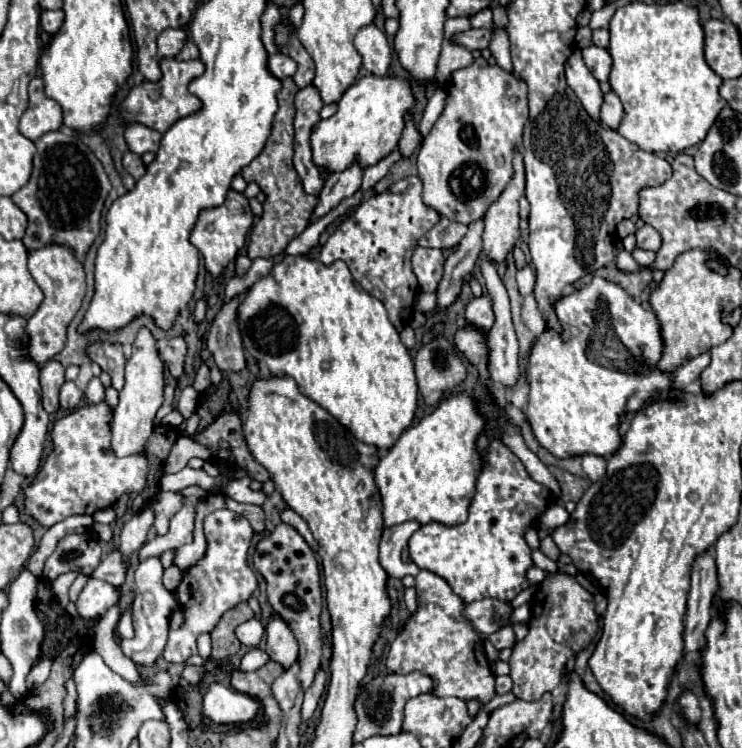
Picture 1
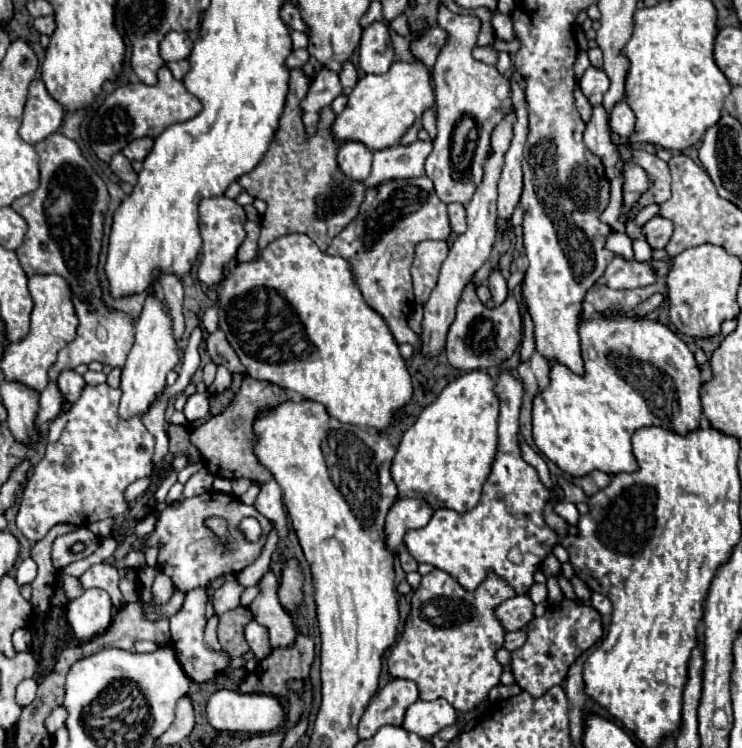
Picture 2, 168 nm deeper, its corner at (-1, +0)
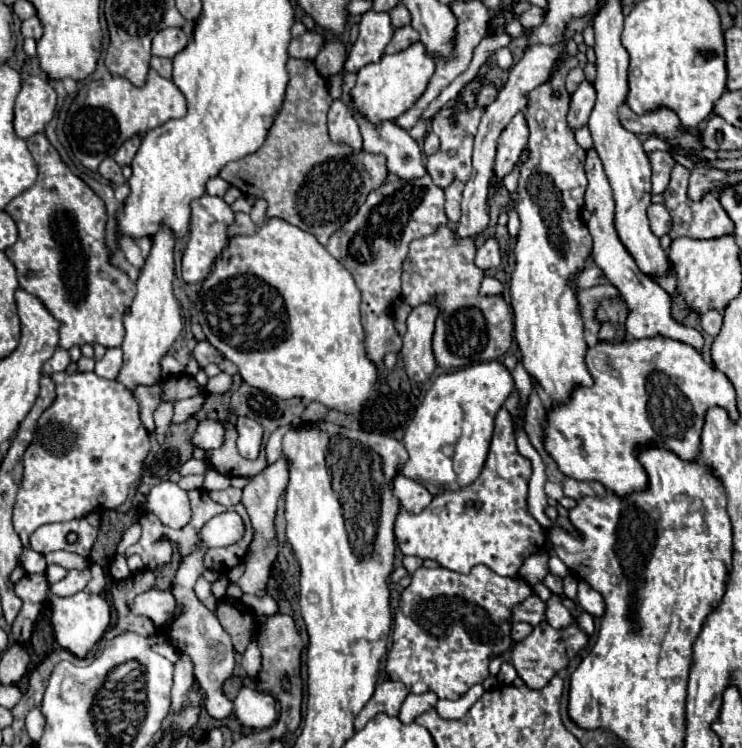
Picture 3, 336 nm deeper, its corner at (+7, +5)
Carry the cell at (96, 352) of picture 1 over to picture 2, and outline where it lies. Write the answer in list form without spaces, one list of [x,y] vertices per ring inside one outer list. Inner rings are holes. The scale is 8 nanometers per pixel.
[[[55,132],[37,142],[35,150],[39,154],[41,184],[25,200],[21,196],[11,204],[11,208],[19,216],[23,216],[29,226],[23,244],[15,252],[27,276],[57,274],[67,280],[75,314],[79,318],[77,338],[59,352],[59,358],[49,372],[49,386],[41,392],[39,412],[35,418],[35,428],[39,430],[45,422],[51,422],[61,414],[61,394],[55,386],[59,372],[65,368],[75,368],[79,364],[89,364],[93,360],[109,364],[113,368],[123,368],[135,340],[135,324],[127,312],[107,308],[101,296],[97,264],[103,238],[103,220],[109,206],[109,192],[103,180],[81,156],[79,146],[61,132]]]

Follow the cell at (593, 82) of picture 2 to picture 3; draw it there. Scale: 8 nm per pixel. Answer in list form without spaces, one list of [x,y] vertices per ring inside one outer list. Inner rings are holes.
[[[585,79],[577,87],[577,91],[571,95],[571,109],[569,109],[569,115],[567,115],[569,127],[579,129],[581,125],[585,125],[593,105],[595,105],[595,87],[589,79]]]

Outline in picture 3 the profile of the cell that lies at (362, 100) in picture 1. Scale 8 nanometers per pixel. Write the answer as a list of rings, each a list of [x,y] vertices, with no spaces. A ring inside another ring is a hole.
[[[413,43],[395,55],[383,55],[379,63],[369,63],[359,69],[357,83],[351,89],[351,109],[355,115],[367,119],[375,127],[379,127],[383,121],[393,121],[415,105],[415,101],[427,89],[433,71],[435,61],[425,53],[423,43]]]

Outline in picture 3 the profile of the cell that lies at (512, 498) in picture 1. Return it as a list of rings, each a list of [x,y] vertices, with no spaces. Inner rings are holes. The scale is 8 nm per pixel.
[[[505,407],[495,417],[489,457],[481,475],[461,491],[447,491],[429,503],[419,515],[399,511],[395,539],[403,555],[433,559],[441,567],[469,573],[475,565],[487,565],[499,575],[517,577],[525,557],[535,555],[545,545],[545,529],[527,509],[527,483],[531,463],[515,447],[513,419]]]

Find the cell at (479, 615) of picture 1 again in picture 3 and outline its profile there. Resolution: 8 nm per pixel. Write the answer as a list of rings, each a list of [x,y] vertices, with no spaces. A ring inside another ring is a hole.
[[[537,595],[527,597],[523,603],[517,603],[511,609],[511,621],[523,621],[523,623],[531,623],[537,625],[545,619],[545,601],[541,601]]]

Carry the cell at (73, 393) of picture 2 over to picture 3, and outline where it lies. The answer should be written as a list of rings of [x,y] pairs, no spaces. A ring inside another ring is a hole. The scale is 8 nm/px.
[[[57,349],[55,355],[49,359],[49,367],[53,373],[67,371],[69,365],[71,365],[71,359],[69,359],[69,351],[65,351],[65,349]]]

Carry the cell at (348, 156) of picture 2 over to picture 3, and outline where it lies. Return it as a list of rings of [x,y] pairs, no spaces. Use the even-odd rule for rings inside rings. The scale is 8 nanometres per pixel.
[[[335,99],[329,109],[329,137],[335,143],[349,145],[355,155],[361,151],[359,125],[351,111],[347,109],[347,105],[343,105],[339,99]]]

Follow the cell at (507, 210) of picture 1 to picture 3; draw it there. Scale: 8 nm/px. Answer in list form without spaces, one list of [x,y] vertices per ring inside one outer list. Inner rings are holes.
[[[517,113],[497,141],[495,177],[503,179],[505,175],[509,175],[513,171],[523,149],[527,147],[527,139],[529,139],[529,131],[527,131],[527,123],[525,123],[525,115]]]

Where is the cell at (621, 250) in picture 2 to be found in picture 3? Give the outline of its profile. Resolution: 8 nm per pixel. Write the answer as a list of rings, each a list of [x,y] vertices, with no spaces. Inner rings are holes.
[[[591,147],[587,151],[587,161],[585,161],[585,171],[587,171],[587,179],[589,179],[589,187],[587,187],[587,193],[585,193],[585,207],[591,211],[591,219],[587,221],[587,229],[593,237],[593,261],[603,269],[603,273],[607,275],[609,283],[613,283],[623,301],[627,303],[627,319],[625,319],[625,331],[627,331],[627,337],[635,337],[635,339],[643,339],[643,337],[651,337],[651,335],[665,335],[665,337],[671,337],[671,339],[677,339],[681,343],[687,343],[691,345],[693,349],[701,351],[703,347],[703,337],[699,331],[695,329],[689,329],[681,323],[677,323],[673,317],[671,317],[671,299],[669,299],[669,293],[663,291],[649,275],[643,275],[635,263],[635,259],[631,259],[629,251],[623,247],[617,231],[615,231],[615,225],[613,225],[613,209],[615,209],[615,203],[613,203],[613,193],[611,193],[611,185],[607,181],[607,175],[603,171],[603,163],[597,155],[597,151]]]

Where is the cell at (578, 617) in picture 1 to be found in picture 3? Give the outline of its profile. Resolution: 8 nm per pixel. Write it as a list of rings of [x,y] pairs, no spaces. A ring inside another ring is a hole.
[[[541,621],[539,625],[533,627],[533,633],[527,639],[513,645],[511,663],[527,687],[541,689],[553,679],[553,675],[557,671],[561,671],[569,665],[569,661],[587,645],[587,641],[589,641],[589,637],[577,623],[573,623],[565,629],[555,629],[547,621]]]

